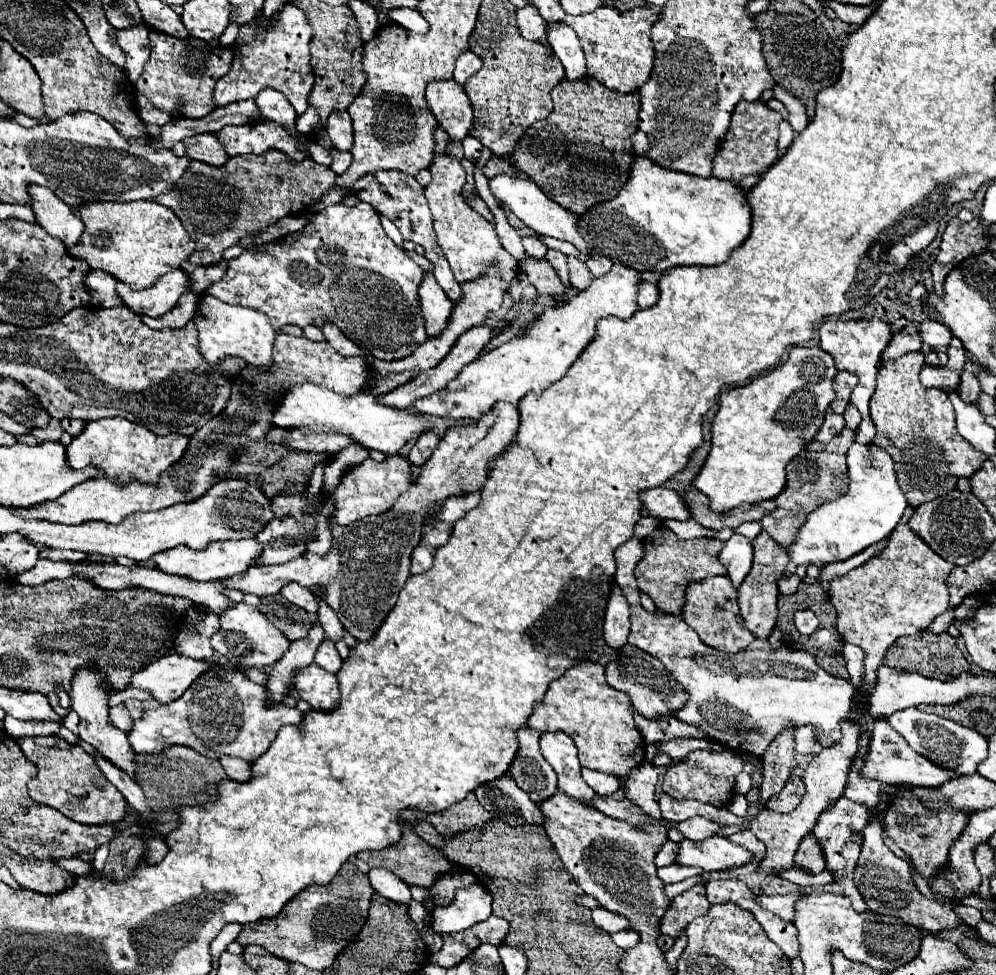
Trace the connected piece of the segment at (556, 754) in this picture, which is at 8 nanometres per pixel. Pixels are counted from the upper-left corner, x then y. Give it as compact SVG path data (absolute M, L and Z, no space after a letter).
M543 733L539 739L539 747L545 761L557 773L559 789L571 799L591 807L599 795L581 777L577 747L573 739L565 733Z

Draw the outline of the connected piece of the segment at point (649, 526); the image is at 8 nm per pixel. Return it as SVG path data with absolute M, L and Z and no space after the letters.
M643 517L643 519L639 519L637 525L635 525L635 537L639 537L639 539L647 537L657 525L659 525L659 521L655 521L653 517Z

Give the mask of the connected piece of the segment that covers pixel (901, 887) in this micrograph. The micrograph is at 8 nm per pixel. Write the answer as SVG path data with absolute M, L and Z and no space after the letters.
M871 813L867 827L863 829L865 837L863 837L863 845L861 845L861 855L855 867L855 885L861 893L861 897L865 899L867 907L879 915L893 915L899 917L901 921L927 931L927 933L937 933L943 929L953 929L955 923L961 923L961 919L949 911L947 907L923 897L915 883L913 883L913 875L911 875L911 867L905 859L899 859L885 843L883 843L883 827L881 827L881 815L879 813Z

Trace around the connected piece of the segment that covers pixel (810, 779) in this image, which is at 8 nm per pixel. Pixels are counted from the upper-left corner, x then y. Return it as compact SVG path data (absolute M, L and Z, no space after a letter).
M845 719L841 723L841 739L835 745L825 747L819 755L813 757L813 761L807 765L803 781L805 781L805 795L801 805L791 811L791 813L777 813L771 809L761 809L757 815L751 817L751 827L749 831L761 839L767 847L767 853L759 865L759 873L767 879L779 877L783 871L791 869L793 865L793 855L801 843L801 839L811 833L811 829L815 827L819 815L831 805L835 803L841 795L843 795L843 787L847 783L847 769L851 767L851 761L857 753L857 739L859 739L859 731L861 727L853 721L853 719Z

